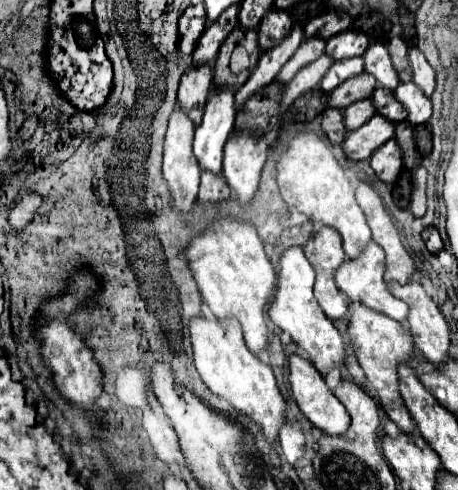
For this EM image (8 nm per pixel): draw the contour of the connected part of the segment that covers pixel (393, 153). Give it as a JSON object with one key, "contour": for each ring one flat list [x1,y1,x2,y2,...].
{"contour":[[391,138,381,148,377,148,375,154,371,156,371,168,375,170,377,178,383,182,393,182,397,178,401,166,403,166,401,150,399,150,395,138]]}

